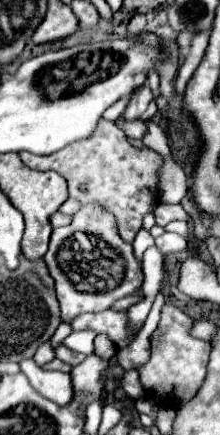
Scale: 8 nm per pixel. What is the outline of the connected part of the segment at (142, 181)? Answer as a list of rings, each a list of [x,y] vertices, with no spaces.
[[[102,119],[98,123],[98,129],[94,137],[88,137],[86,141],[78,141],[74,145],[68,145],[66,149],[52,153],[52,155],[32,155],[22,151],[20,159],[30,169],[48,171],[54,169],[68,181],[68,193],[70,197],[78,199],[82,205],[94,203],[104,207],[116,217],[118,235],[132,243],[136,233],[142,229],[142,219],[146,213],[152,213],[158,205],[158,171],[162,169],[162,155],[150,149],[136,149],[128,143],[126,133],[112,121]]]

